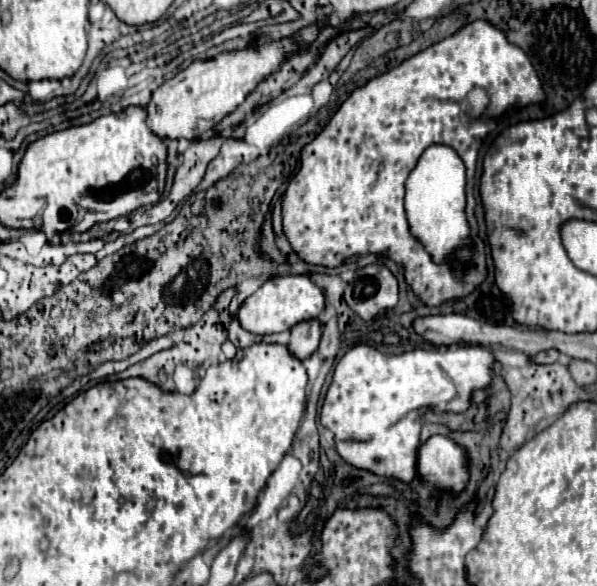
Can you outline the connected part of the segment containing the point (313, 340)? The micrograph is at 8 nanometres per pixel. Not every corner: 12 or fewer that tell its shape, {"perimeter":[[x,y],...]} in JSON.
{"perimeter":[[302,321],[286,347],[304,361],[318,349],[322,325]]}

